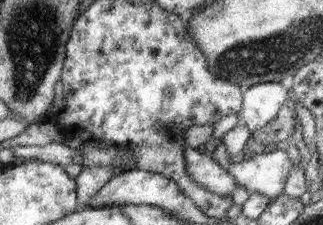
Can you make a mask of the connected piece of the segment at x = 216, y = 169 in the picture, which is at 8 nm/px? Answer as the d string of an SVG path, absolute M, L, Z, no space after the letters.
M186 145L184 151L186 172L193 181L200 183L208 192L218 196L230 196L239 188L236 179L213 156L206 156L197 149Z

